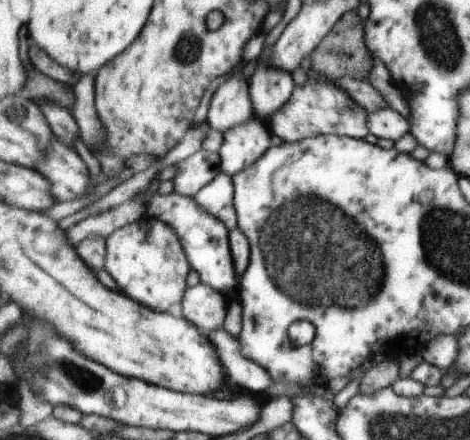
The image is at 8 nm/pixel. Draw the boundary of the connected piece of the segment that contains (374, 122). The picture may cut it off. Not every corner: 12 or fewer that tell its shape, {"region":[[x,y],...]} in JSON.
{"region":[[384,107],[368,115],[376,138],[398,141],[411,132],[411,121]]}

